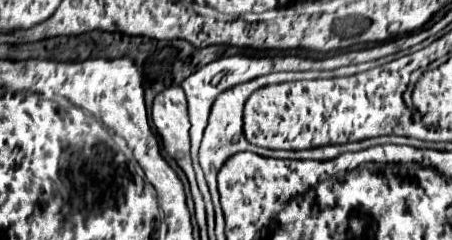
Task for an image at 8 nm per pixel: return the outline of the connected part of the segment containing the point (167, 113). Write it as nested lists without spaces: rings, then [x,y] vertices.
[[[168,87],[156,95],[152,105],[152,121],[162,137],[164,149],[184,169],[188,181],[194,185],[194,169],[190,161],[190,137],[188,137],[188,109],[182,87]]]

